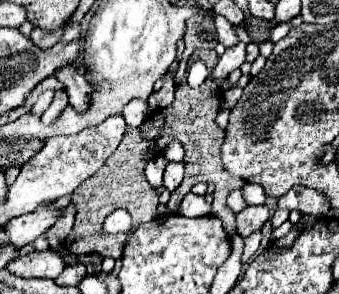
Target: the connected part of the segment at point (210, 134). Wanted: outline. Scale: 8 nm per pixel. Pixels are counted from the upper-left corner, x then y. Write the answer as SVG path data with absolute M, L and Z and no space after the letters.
M205 80L199 88L189 88L187 84L177 84L175 100L171 106L157 110L153 114L153 120L145 120L139 128L127 128L119 148L107 158L103 168L95 172L95 176L87 178L81 188L73 196L73 204L77 206L77 218L75 226L65 240L65 248L71 254L99 254L109 256L113 260L121 258L123 246L127 240L127 234L109 236L103 232L103 220L107 214L111 214L117 208L127 210L133 216L133 228L139 224L145 224L158 216L158 195L147 182L144 170L148 160L165 150L165 146L171 140L179 140L185 148L185 178L183 184L171 194L169 208L175 212L183 200L183 196L197 184L197 182L213 182L215 184L215 200L211 206L211 214L221 218L225 232L235 234L235 214L227 208L225 198L231 190L243 188L245 180L239 180L239 176L231 176L227 170L223 170L223 164L219 160L221 156L221 144L225 140L225 132L215 124L215 116L221 106L221 90L213 80Z

